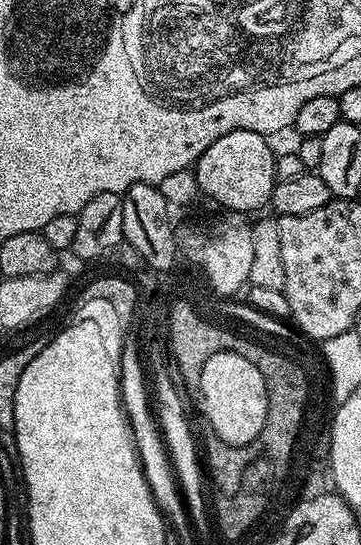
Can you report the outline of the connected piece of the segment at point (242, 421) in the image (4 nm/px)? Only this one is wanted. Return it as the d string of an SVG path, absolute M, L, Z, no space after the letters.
M236 351L215 353L204 365L201 373L203 418L222 441L235 447L255 444L263 431L268 416L268 390L262 373L250 360Z

